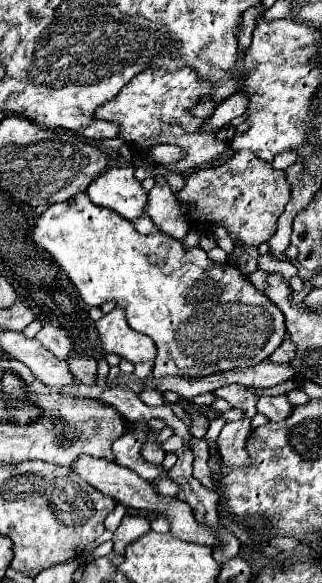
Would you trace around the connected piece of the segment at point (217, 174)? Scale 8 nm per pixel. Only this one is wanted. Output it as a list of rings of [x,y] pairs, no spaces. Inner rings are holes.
[[[250,150],[234,152],[222,166],[202,168],[186,176],[186,186],[176,194],[178,200],[190,204],[192,224],[222,224],[234,240],[242,240],[246,250],[236,248],[238,268],[244,276],[256,270],[258,244],[268,242],[272,232],[276,232],[276,220],[284,212],[290,200],[290,184],[286,182],[284,170],[274,170],[270,162],[260,160]]]

